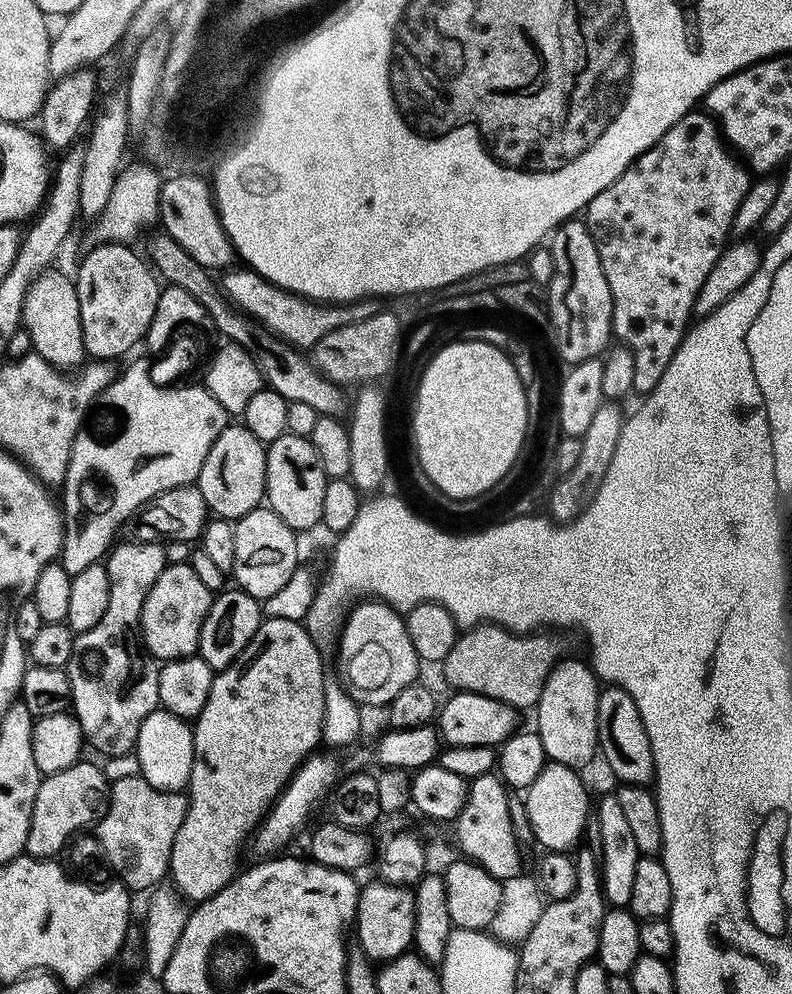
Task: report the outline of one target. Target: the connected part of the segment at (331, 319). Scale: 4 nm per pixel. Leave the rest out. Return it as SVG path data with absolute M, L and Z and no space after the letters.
M228 270L223 273L223 291L233 301L241 300L242 303L248 304L248 309L246 309L248 316L258 320L269 332L275 333L280 340L300 350L315 349L320 341L324 340L326 334L338 330L342 326L360 322L362 318L370 318L384 310L383 301L377 297L365 297L363 300L352 301L348 304L326 304L305 300L304 297L287 292L251 271L234 271Z

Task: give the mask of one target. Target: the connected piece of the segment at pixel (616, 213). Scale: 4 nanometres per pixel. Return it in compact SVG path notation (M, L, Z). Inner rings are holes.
M693 110L588 203L586 223L596 240L606 282L610 282L612 331L634 358L633 393L650 393L662 382L666 366L685 340L706 274L714 270L714 262L729 243L732 223L750 187L749 169L739 162L726 147L715 119L707 111Z

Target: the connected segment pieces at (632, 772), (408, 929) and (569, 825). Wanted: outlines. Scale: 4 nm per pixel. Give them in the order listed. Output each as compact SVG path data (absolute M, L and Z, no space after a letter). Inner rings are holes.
M615 686L601 689L598 700L599 755L604 756L608 768L620 779L621 785L648 786L656 779L654 754L650 750L649 735L634 700L626 690Z
M376 878L373 884L359 889L354 905L356 938L359 948L372 962L383 961L401 955L413 947L414 922L416 921L416 898L411 887L392 884Z
M549 762L545 764L542 774L538 774L535 782L527 788L526 795L523 797L535 843L537 845L540 843L544 847L544 850L548 852L571 853L577 847L575 844L579 842L580 835L584 832L584 827L587 824L589 827L590 804L588 808L588 792L584 789L584 784L580 781L580 776L581 773L575 768L567 768L561 764Z

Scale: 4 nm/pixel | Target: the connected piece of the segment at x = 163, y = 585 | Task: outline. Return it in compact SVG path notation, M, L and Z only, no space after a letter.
M191 563L165 566L154 586L150 586L140 611L138 632L144 635L144 644L149 652L147 655L157 656L160 662L183 660L185 656L197 655L202 626L213 599L213 592L206 590L206 586L202 586L202 581L194 575Z

